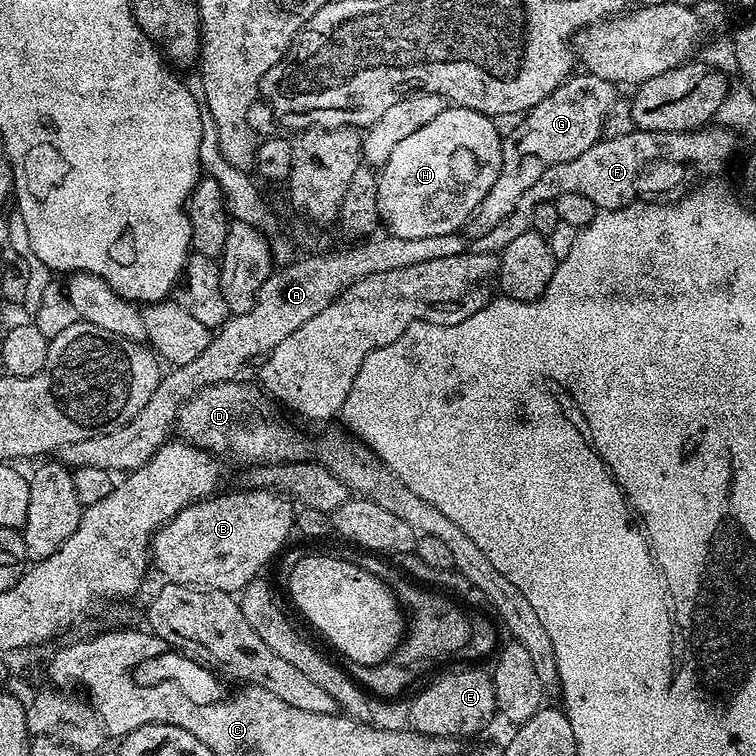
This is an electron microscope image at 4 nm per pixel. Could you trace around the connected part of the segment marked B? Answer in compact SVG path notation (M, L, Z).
M245 487L244 492L228 492L225 496L221 494L213 494L208 497L207 500L199 500L197 504L191 504L186 506L180 513L174 518L166 521L152 536L152 543L150 545L150 560L157 568L158 571L164 575L165 581L174 584L187 584L189 586L203 586L208 590L215 590L218 592L227 592L229 594L239 594L244 591L244 587L250 583L250 581L257 579L261 575L260 572L272 559L276 556L276 551L283 546L288 540L288 535L293 535L294 532L294 504L291 499L285 498L275 490L269 490L267 488L250 488Z

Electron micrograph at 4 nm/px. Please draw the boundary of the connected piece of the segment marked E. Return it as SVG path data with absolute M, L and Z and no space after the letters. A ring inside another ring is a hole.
M464 666L457 672L448 672L428 684L412 700L408 708L408 720L413 729L427 736L476 736L497 715L494 698L494 682L480 666Z

